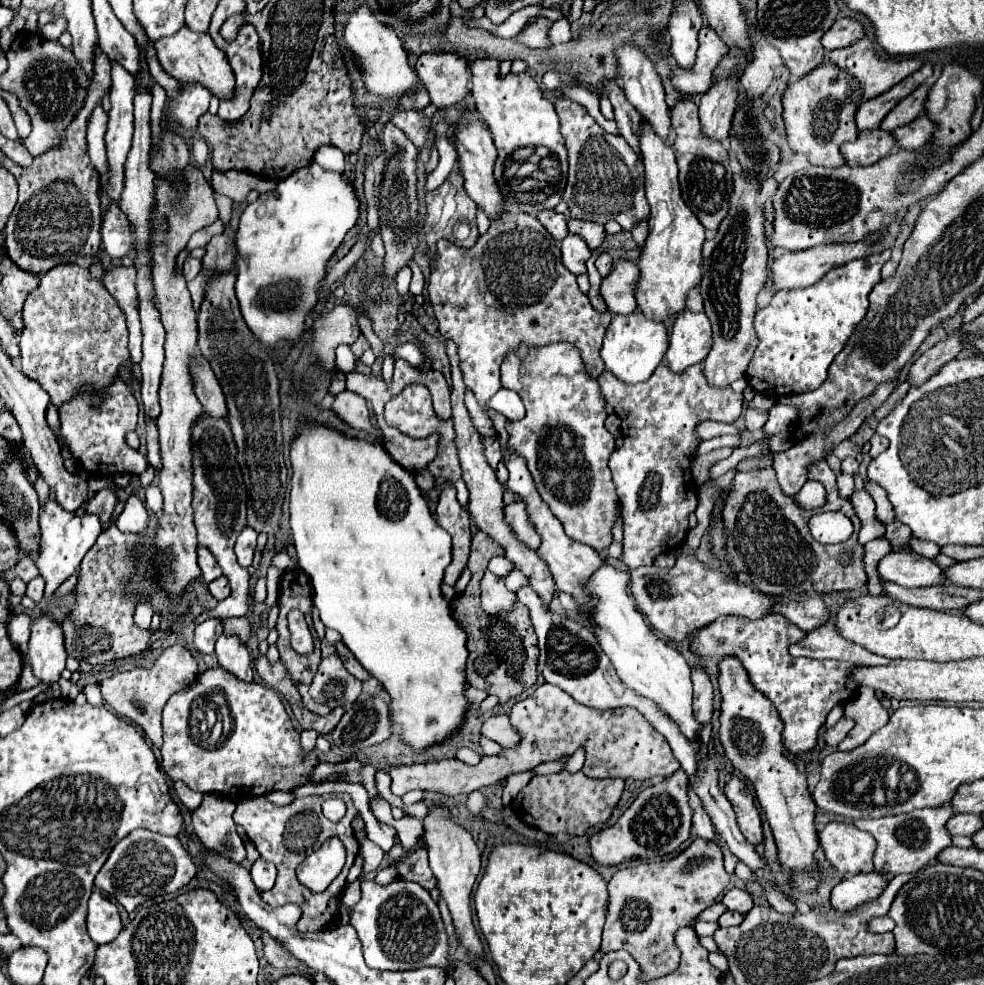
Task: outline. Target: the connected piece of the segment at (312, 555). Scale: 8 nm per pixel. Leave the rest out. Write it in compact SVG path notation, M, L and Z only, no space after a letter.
M303 423L299 425L299 431L293 435L291 445L289 445L289 459L291 459L291 501L289 501L289 513L291 513L291 531L293 531L293 541L299 557L299 567L309 575L311 587L313 587L313 605L319 609L319 617L325 623L325 627L335 629L341 633L343 643L349 647L349 651L359 659L359 663L377 679L383 683L385 691L391 695L391 721L393 721L393 731L401 735L401 739L413 749L421 751L433 743L439 743L447 739L457 725L463 719L463 713L467 709L467 699L463 697L463 687L465 687L465 661L467 661L467 649L465 641L467 635L465 631L455 623L449 611L449 603L441 595L441 581L443 581L443 571L451 561L451 535L437 525L437 521L431 517L431 511L427 507L427 501L423 499L415 475L395 463L395 459L385 451L383 445L367 441L367 439L357 439L349 437L341 431L335 431L327 425L321 423Z

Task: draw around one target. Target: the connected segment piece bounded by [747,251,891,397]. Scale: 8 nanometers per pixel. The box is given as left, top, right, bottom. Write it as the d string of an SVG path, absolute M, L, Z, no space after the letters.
M883 251L877 255L869 255L865 259L855 259L829 271L823 279L819 279L811 287L777 291L771 303L759 309L755 315L755 331L759 335L759 347L747 367L749 385L767 397L817 389L827 379L827 369L833 357L841 351L841 347L845 345L845 339L849 339L849 335L853 333L853 327L865 317L867 295L875 287L875 283L881 281L881 267L889 257L891 257L891 251Z

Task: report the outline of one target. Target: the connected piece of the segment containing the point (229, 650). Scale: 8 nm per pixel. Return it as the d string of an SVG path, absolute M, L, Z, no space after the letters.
M221 633L217 643L215 643L215 653L217 653L217 659L219 659L221 667L231 671L239 679L245 679L245 681L253 679L249 651L235 633L233 635Z

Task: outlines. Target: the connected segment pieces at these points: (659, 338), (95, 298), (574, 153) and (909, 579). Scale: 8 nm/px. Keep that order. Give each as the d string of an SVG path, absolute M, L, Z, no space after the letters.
M631 313L631 315L613 315L603 347L601 347L601 359L605 363L605 371L613 373L623 383L635 385L641 381L647 381L655 367L661 363L663 355L667 351L667 329L663 323L655 323L645 319L643 315Z
M65 263L43 273L39 289L25 301L23 321L25 327L19 341L23 373L39 381L57 407L85 383L101 389L111 383L113 375L129 367L125 315L85 267Z
M561 97L555 99L555 111L561 119L561 133L569 157L567 187L561 195L561 201L569 207L569 217L603 225L613 219L625 231L629 231L637 221L647 219L649 205L645 203L645 189L641 183L641 159L633 147L621 135L605 133L605 129L599 127L579 103Z
M893 551L879 561L877 571L881 579L903 587L929 587L929 585L945 583L941 575L941 567L917 553Z

